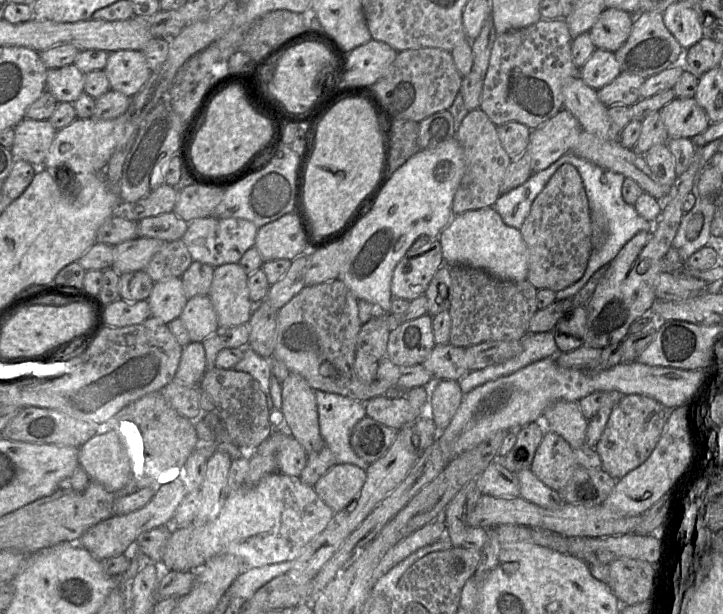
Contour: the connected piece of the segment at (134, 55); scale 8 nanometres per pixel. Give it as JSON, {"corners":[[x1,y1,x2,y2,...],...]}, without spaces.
{"corners":[[118,50,108,53,104,72,110,89,128,97,134,96,151,76,146,59,141,51]]}

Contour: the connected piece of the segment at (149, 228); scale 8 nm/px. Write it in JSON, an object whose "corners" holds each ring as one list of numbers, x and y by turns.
{"corners":[[172,211,138,221,137,236,171,242,182,239,187,228,188,223]]}

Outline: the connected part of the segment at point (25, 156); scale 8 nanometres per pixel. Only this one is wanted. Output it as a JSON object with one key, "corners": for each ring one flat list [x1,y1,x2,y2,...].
{"corners":[[23,118,14,128,14,141,10,151,14,159,24,160,33,166,42,166,54,141,57,129,49,120]]}

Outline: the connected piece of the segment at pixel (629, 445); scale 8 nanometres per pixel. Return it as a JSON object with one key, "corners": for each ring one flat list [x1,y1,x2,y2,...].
{"corners":[[623,395,612,408,606,427,594,448,601,458,604,471,618,480,644,463,660,439,670,410,648,396]]}

